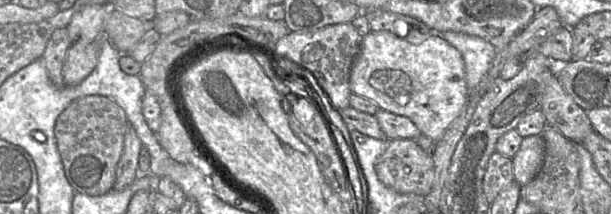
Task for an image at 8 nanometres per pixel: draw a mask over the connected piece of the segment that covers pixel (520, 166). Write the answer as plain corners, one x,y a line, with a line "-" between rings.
541,135
523,138
518,152
512,158
514,181
521,187
530,183
540,172
545,157

